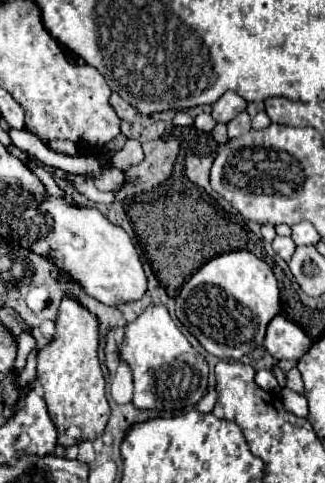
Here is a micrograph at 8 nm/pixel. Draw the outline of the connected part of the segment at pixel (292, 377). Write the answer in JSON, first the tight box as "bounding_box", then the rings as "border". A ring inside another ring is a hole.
{"bounding_box":[286,367,303,393],"border":[[[293,367],[289,373],[287,373],[286,387],[297,393],[303,393],[303,381],[301,381],[301,373],[297,367]]]}

